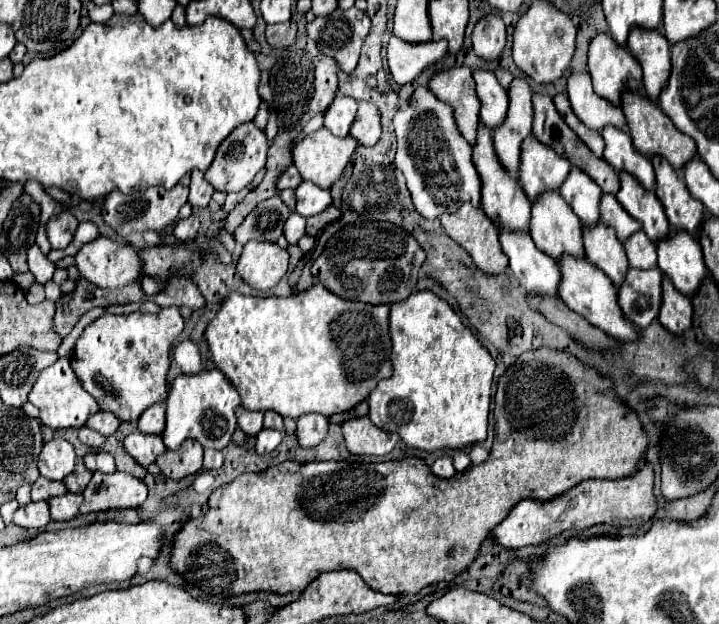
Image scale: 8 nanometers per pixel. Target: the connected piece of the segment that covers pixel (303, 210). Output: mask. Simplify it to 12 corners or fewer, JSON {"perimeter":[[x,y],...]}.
{"perimeter":[[304,181],[296,187],[296,213],[314,217],[332,203],[330,191]]}

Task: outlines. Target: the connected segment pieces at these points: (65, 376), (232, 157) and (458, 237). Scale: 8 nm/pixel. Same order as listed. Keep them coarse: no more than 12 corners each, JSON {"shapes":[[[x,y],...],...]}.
{"shapes":[[[60,357],[30,403],[50,429],[80,429],[100,411]],[[238,125],[206,171],[216,191],[242,191],[266,163],[268,137]],[[466,203],[442,229],[482,273],[508,269],[496,227]]]}

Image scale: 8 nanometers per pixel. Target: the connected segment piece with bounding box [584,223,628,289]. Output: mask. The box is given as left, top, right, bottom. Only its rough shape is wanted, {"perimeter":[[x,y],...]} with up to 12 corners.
{"perimeter":[[600,223],[584,233],[588,261],[618,289],[628,261],[614,233]]}

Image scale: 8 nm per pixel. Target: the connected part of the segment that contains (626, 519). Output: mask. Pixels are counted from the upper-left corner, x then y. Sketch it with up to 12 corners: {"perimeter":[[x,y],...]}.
{"perimeter":[[652,469],[522,499],[494,529],[506,549],[596,523],[640,527]]}

